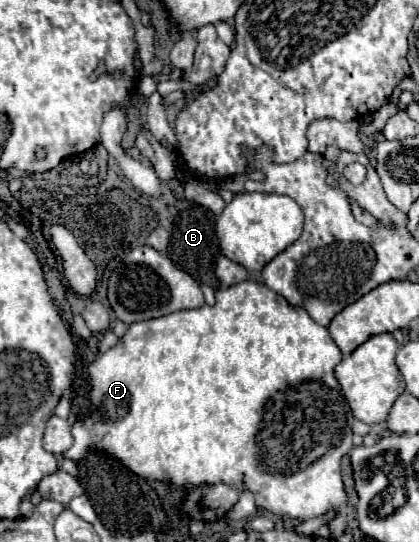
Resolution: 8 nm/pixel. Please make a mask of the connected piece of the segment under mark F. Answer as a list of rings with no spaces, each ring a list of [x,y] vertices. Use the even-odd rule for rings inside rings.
[[[245,280],[241,284],[229,286],[229,288],[219,288],[215,292],[217,304],[215,306],[201,306],[197,310],[179,310],[171,312],[169,316],[145,320],[131,324],[129,330],[121,336],[119,344],[101,352],[91,364],[89,364],[89,380],[91,380],[91,412],[87,418],[77,418],[71,426],[73,432],[73,446],[63,454],[65,458],[79,462],[83,460],[83,452],[87,448],[99,450],[101,454],[107,454],[113,460],[119,460],[127,470],[133,474],[147,478],[147,480],[157,480],[165,484],[173,484],[183,492],[189,492],[193,488],[201,488],[205,484],[217,484],[225,482],[237,492],[249,490],[255,496],[255,502],[259,508],[277,514],[277,516],[289,516],[295,520],[309,520],[323,516],[329,510],[341,510],[347,506],[347,492],[345,484],[341,480],[341,458],[349,452],[351,444],[351,424],[353,424],[353,414],[343,398],[341,386],[333,374],[333,368],[341,362],[341,352],[337,344],[329,338],[327,328],[319,326],[303,308],[289,306],[289,302],[275,294],[273,290],[265,288],[263,284],[255,280]],[[241,406],[273,406],[273,408],[255,408],[251,410],[251,418],[245,418],[241,430],[237,430],[239,422],[239,408]]]

